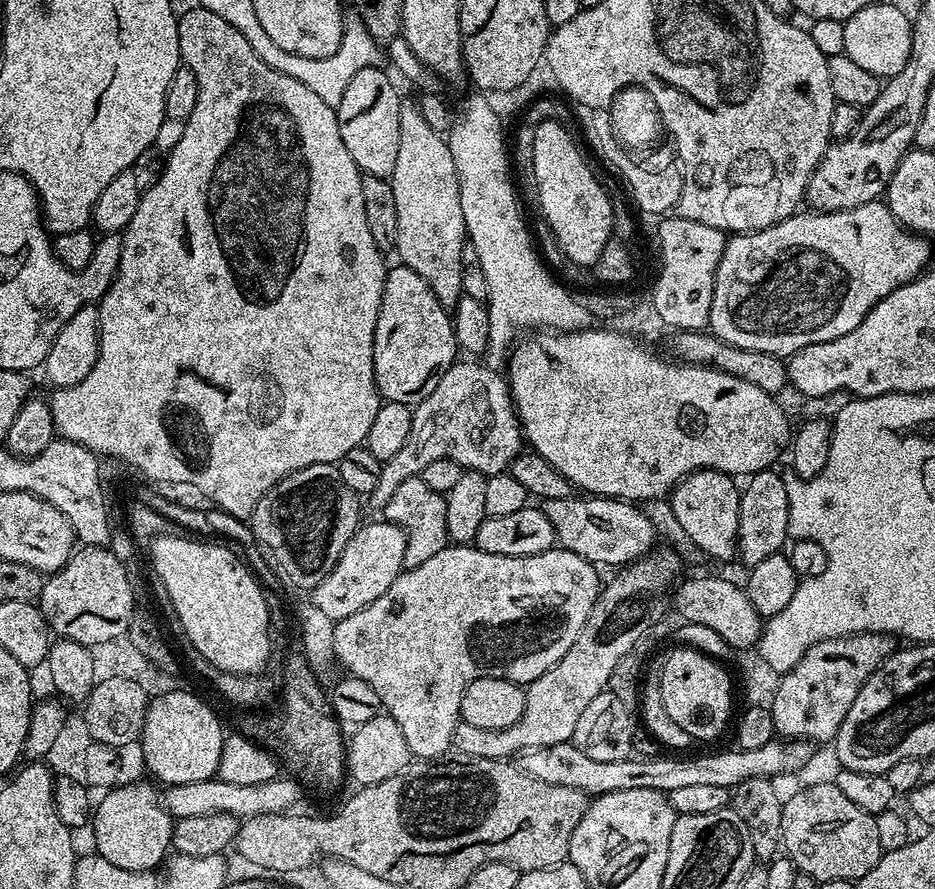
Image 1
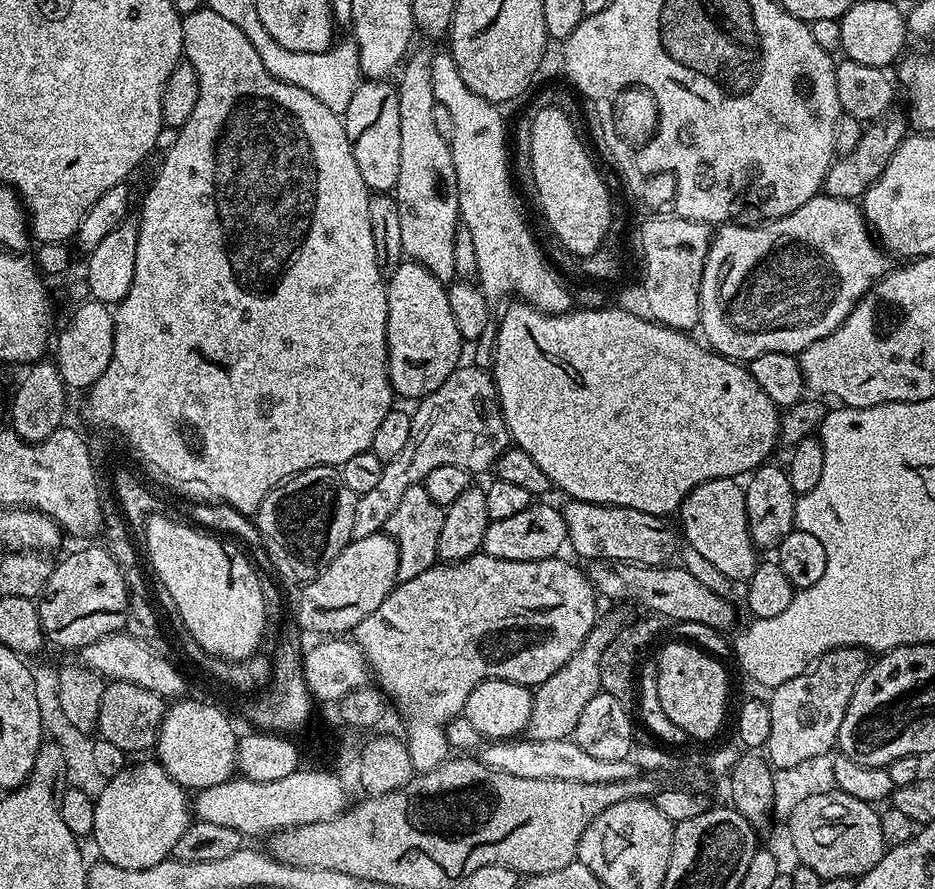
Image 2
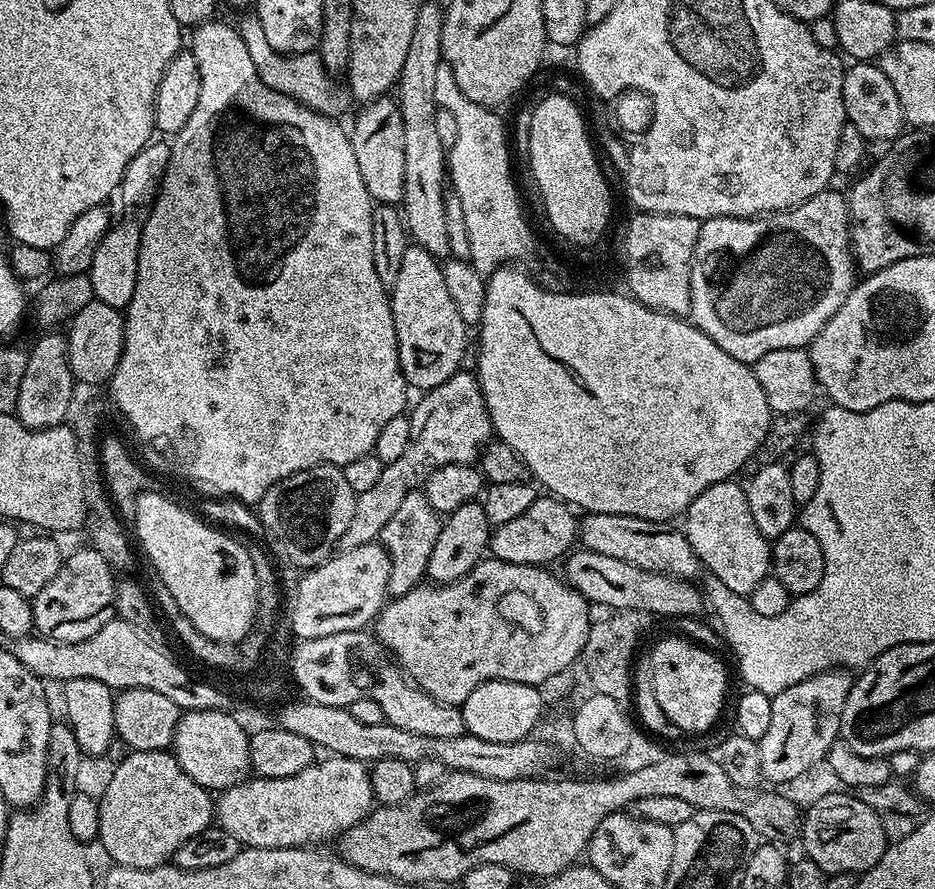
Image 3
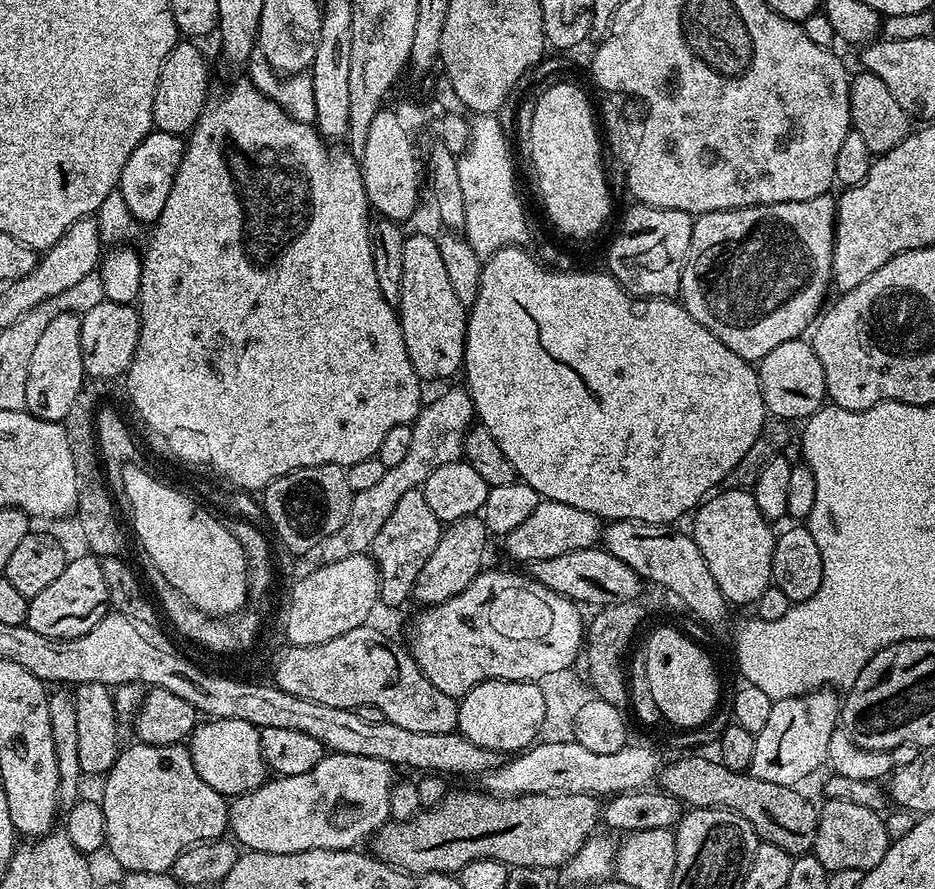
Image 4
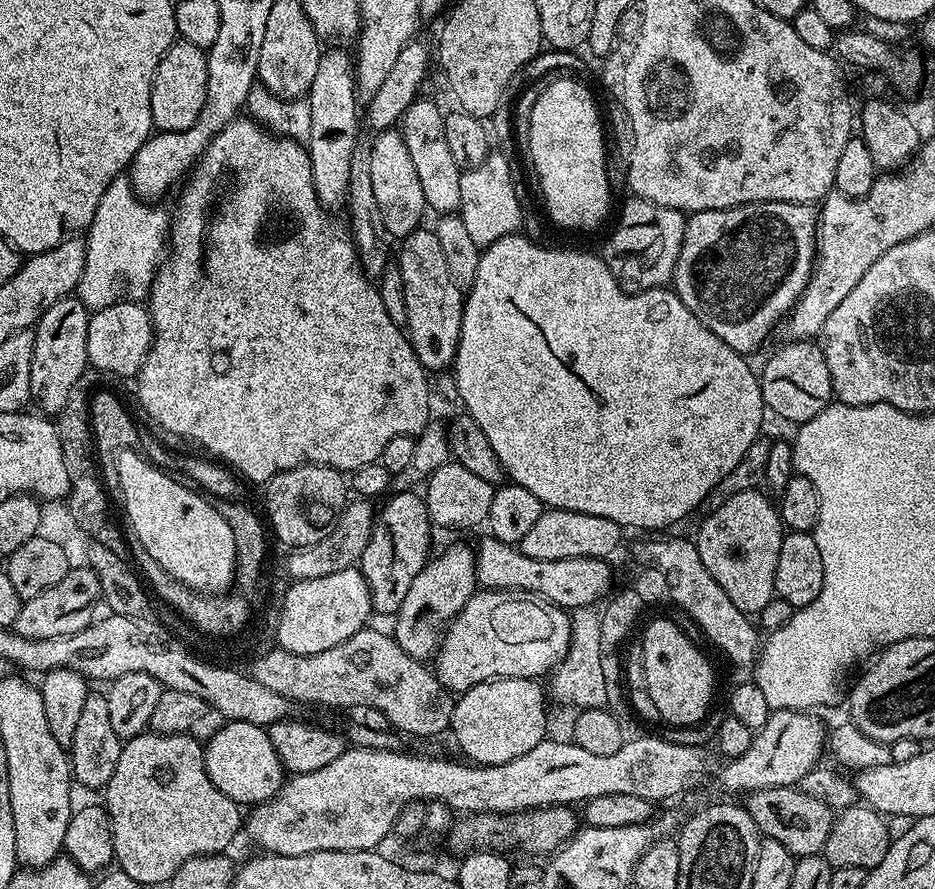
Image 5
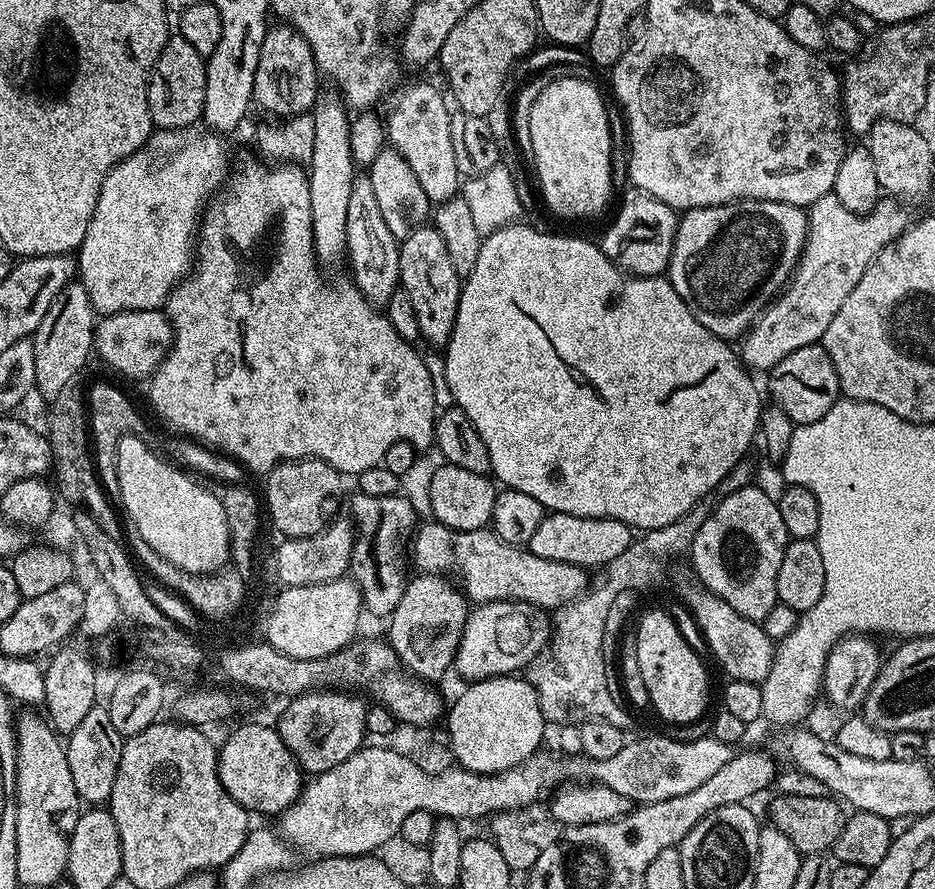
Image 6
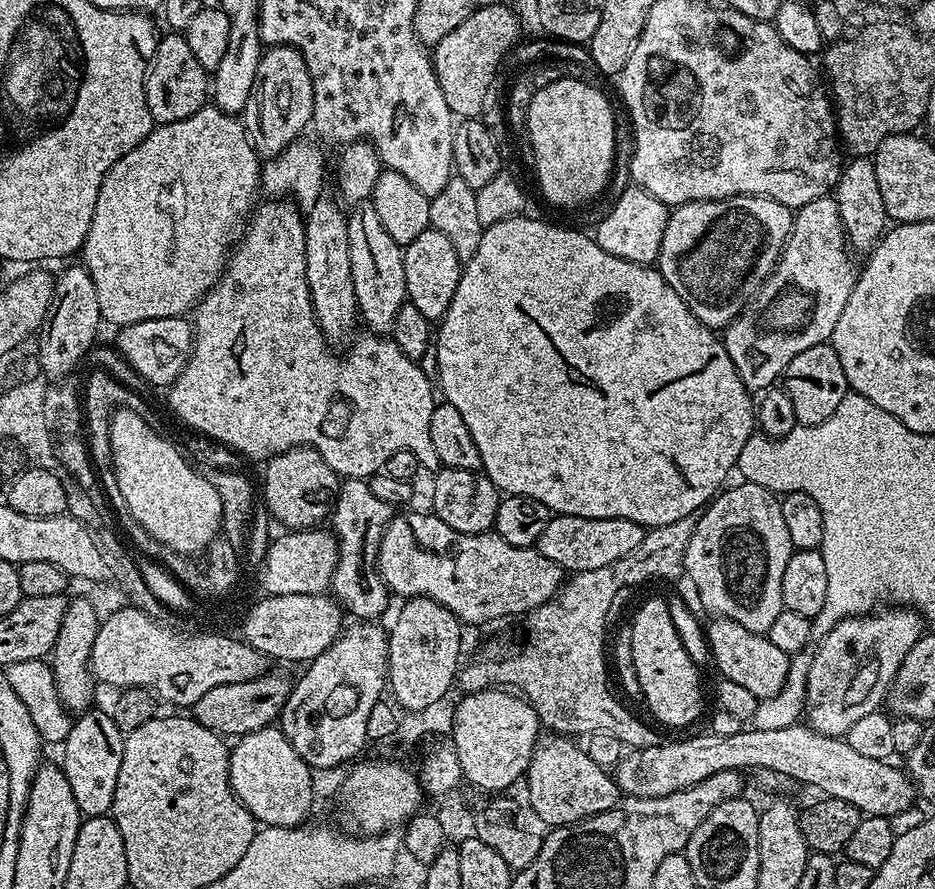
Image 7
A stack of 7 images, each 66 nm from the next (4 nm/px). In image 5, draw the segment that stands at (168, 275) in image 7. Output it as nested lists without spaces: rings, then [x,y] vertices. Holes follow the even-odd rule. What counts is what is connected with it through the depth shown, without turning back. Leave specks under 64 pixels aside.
[[[127,178],[110,182],[91,224],[86,229],[86,266],[82,281],[88,284],[86,303],[92,312],[120,300],[140,302],[152,290],[156,269],[160,267],[170,240],[170,216],[160,206],[140,200]]]

